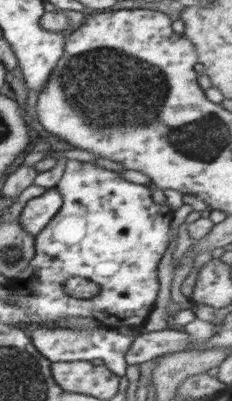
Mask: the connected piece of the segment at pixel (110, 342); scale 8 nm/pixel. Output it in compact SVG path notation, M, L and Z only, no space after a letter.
M100 326L99 329L68 329L58 327L50 329L46 327L38 327L31 334L33 346L52 362L74 362L74 361L91 361L100 358L105 365L119 377L125 375L127 362L126 351L130 350L132 343L134 343L136 335L119 334L116 329L106 328Z

